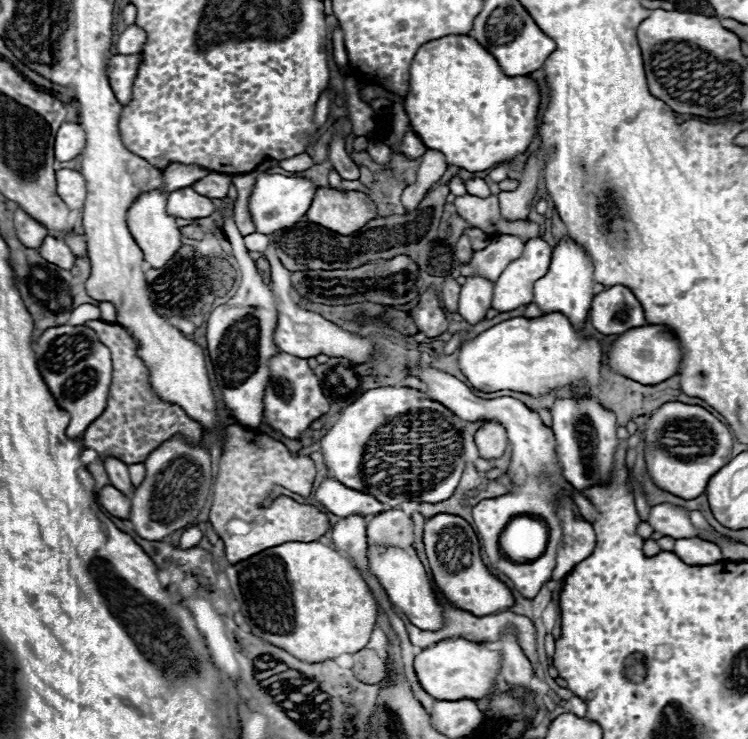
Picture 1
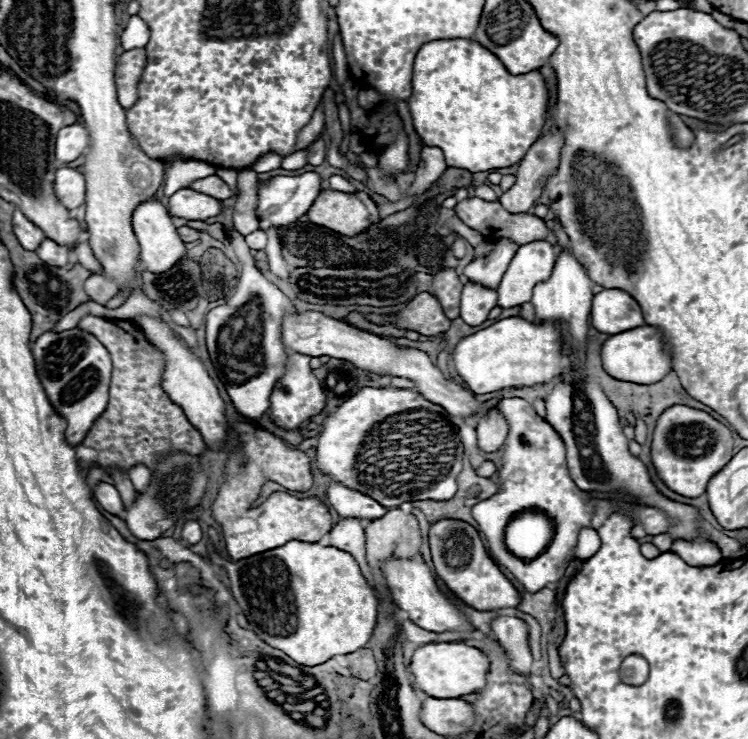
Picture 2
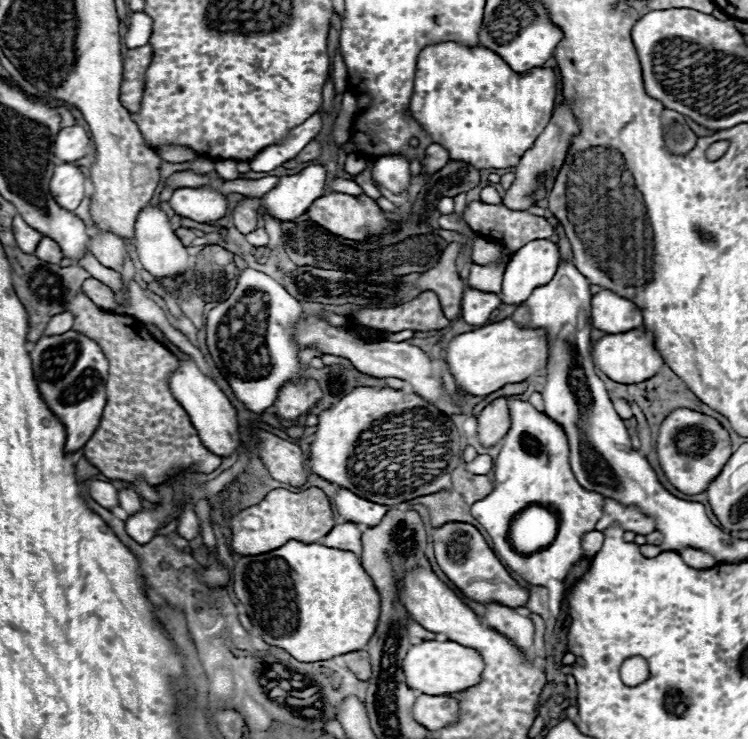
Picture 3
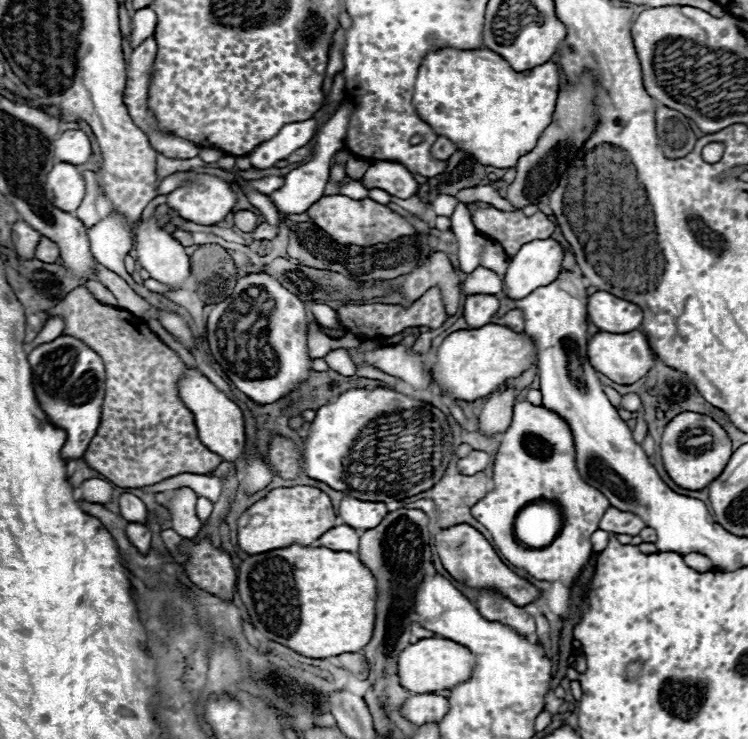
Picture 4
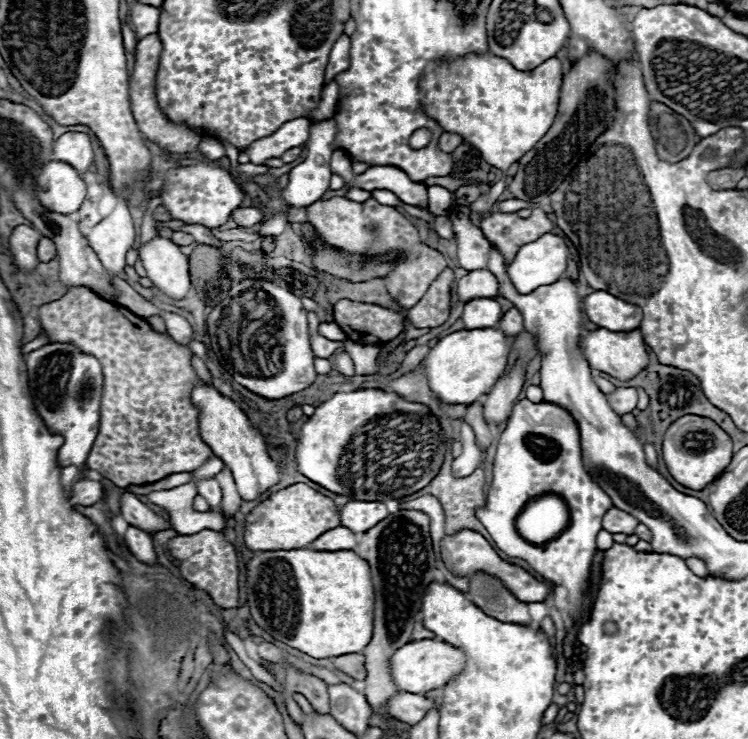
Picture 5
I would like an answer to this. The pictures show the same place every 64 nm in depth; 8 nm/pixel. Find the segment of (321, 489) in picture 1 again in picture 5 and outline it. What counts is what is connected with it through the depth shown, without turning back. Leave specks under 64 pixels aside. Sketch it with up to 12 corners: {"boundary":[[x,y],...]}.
{"boundary":[[350,500],[342,526],[356,534],[388,516],[384,502]]}

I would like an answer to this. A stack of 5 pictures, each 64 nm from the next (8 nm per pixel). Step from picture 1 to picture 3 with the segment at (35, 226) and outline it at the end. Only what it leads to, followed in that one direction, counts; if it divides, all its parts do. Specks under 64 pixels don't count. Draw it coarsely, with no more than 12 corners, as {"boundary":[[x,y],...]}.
{"boundary":[[14,216],[14,236],[24,252],[32,254],[44,238]]}

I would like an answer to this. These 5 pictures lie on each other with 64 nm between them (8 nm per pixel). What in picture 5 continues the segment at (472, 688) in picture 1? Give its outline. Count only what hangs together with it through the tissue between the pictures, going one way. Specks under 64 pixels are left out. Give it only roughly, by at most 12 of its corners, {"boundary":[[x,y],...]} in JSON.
{"boundary":[[442,640],[392,656],[402,692],[430,692],[462,674],[466,656]]}

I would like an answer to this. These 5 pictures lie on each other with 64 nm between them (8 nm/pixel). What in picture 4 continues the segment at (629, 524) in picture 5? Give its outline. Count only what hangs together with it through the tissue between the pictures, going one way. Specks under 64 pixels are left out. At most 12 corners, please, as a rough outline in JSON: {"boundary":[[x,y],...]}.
{"boundary":[[610,506],[600,520],[600,530],[638,536],[644,520],[632,512]]}

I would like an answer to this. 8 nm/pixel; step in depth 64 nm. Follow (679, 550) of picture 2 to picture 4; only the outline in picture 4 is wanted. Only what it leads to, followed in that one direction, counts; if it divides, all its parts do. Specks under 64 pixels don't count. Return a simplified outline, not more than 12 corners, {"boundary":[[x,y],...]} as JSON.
{"boundary":[[690,552],[684,556],[690,568],[708,572],[714,568],[704,554]]}

